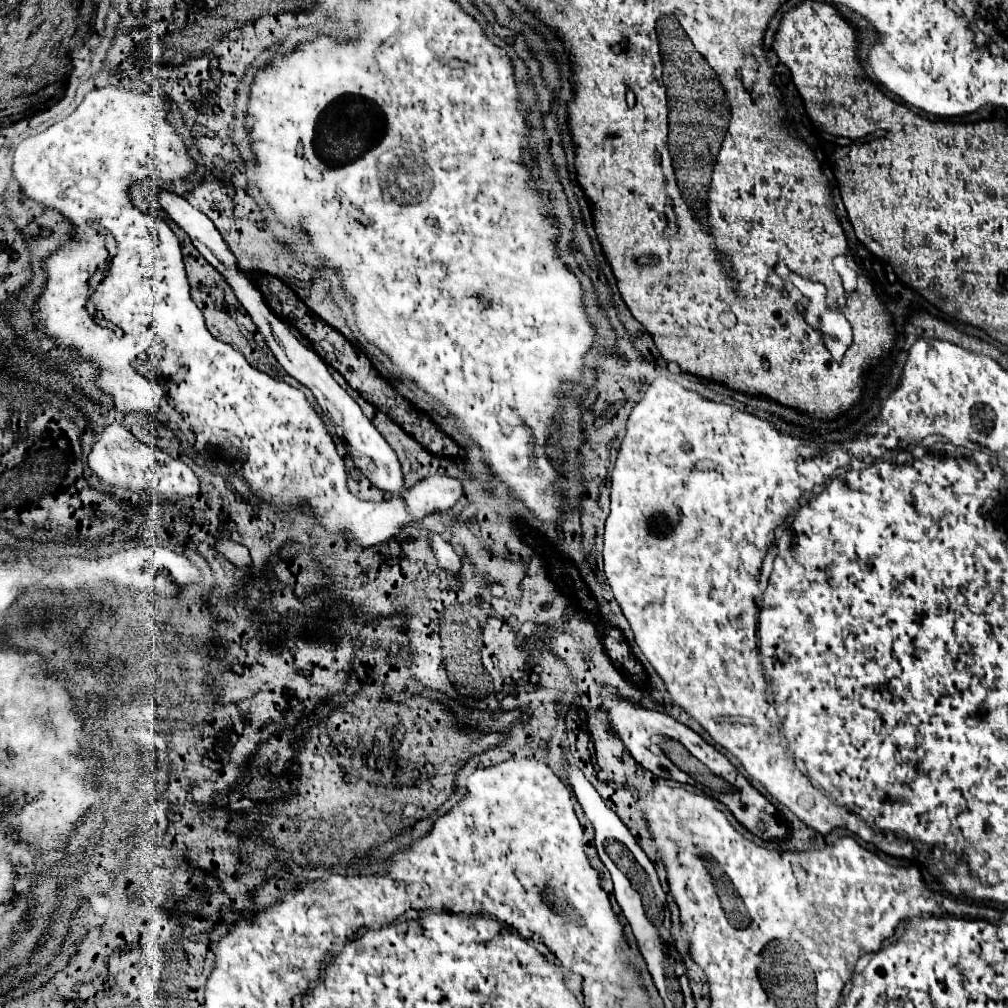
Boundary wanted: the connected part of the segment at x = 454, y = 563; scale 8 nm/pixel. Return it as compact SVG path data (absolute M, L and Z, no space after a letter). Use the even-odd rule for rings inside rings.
M433 535L431 549L433 549L433 553L435 553L437 563L439 563L443 569L447 569L447 571L451 571L451 573L459 573L459 569L461 569L461 557L455 553L455 549L453 549L445 539L441 539L439 535Z

